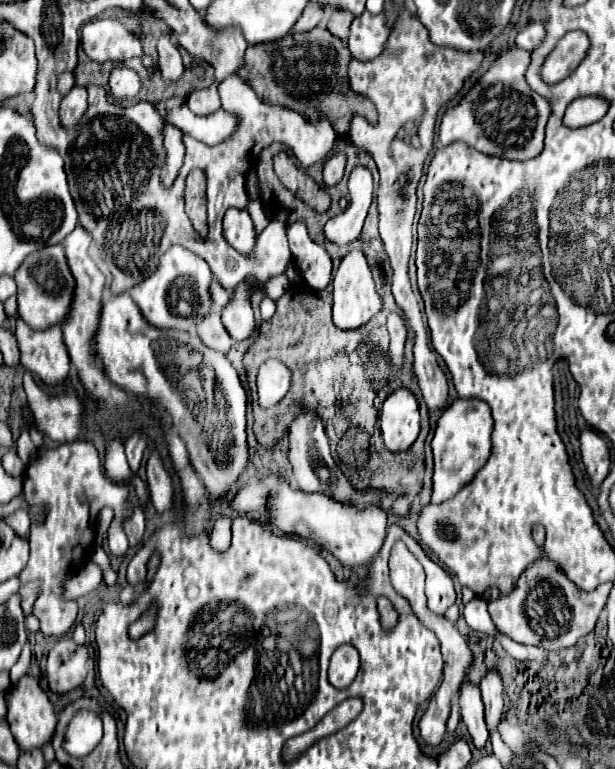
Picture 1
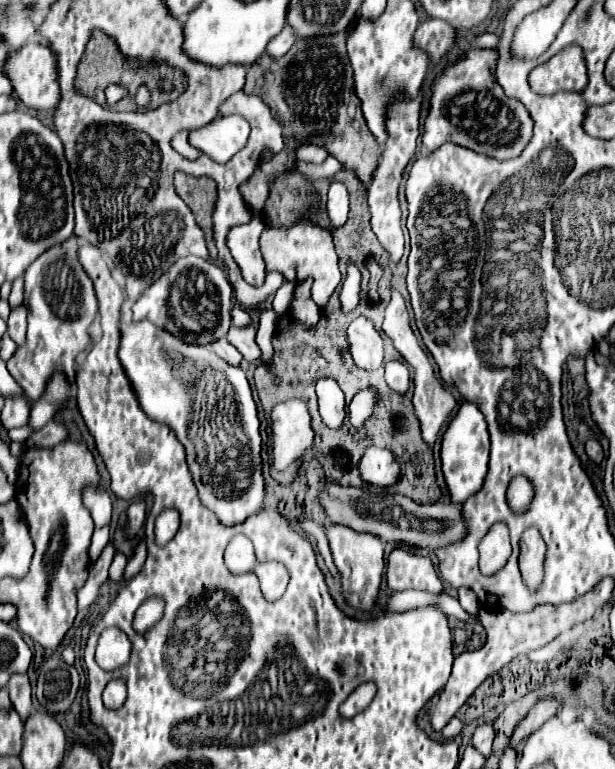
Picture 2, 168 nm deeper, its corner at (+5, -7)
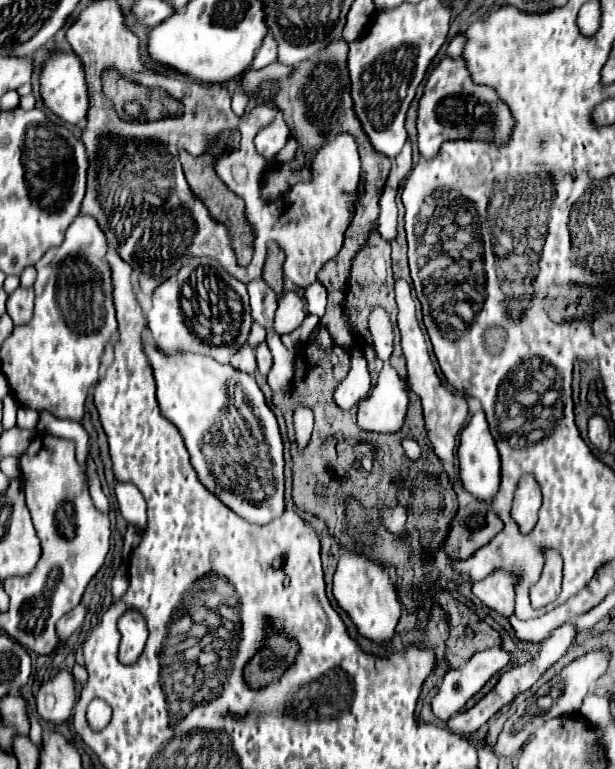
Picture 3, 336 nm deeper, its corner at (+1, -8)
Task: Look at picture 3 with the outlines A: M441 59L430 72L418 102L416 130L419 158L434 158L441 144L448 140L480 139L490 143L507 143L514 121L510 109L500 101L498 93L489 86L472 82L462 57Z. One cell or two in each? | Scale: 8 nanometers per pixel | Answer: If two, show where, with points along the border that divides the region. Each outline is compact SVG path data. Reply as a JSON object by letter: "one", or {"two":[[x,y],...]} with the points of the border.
{"A":"one"}

